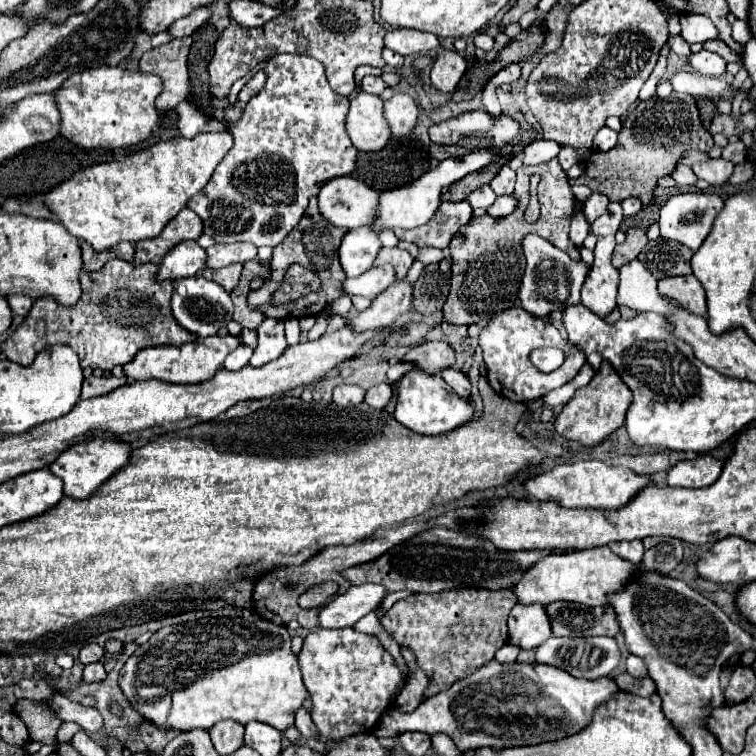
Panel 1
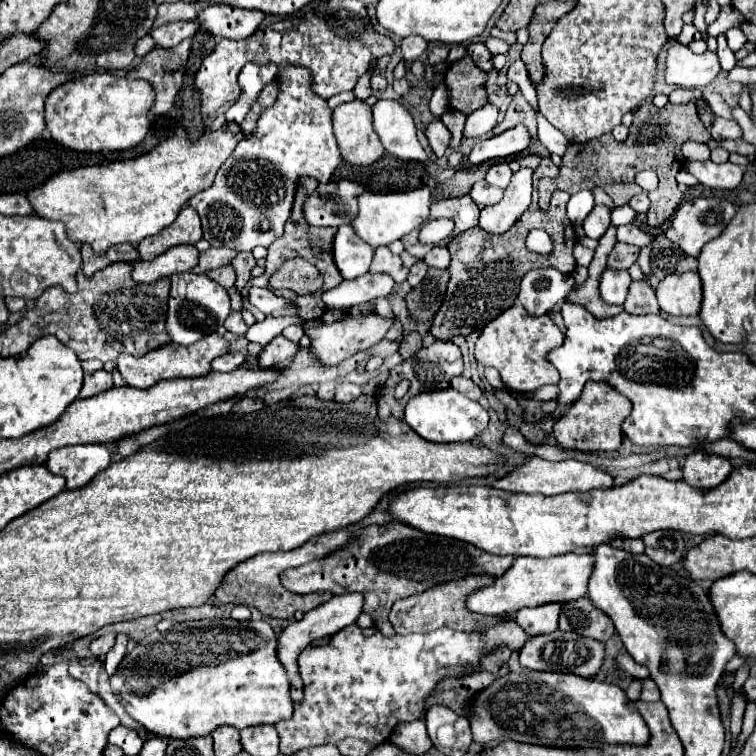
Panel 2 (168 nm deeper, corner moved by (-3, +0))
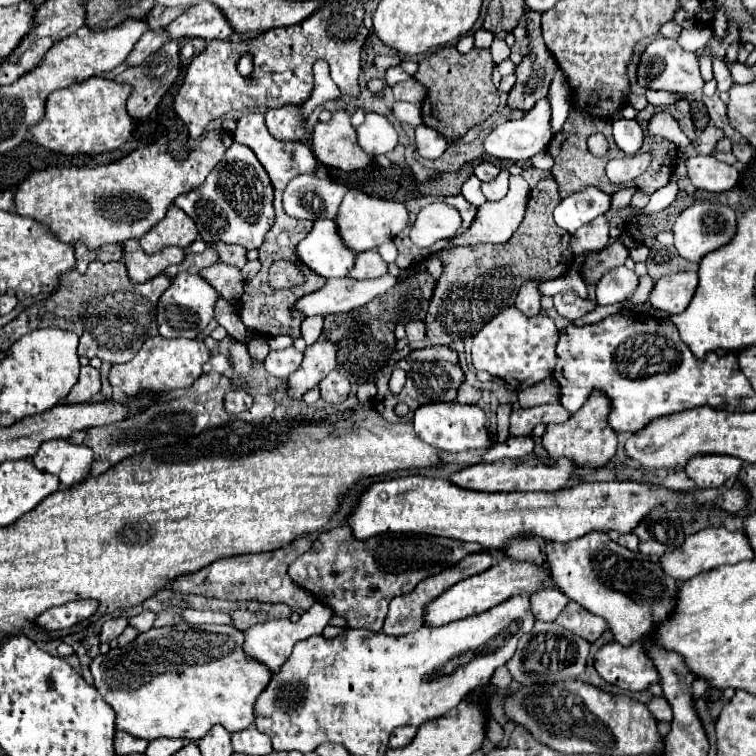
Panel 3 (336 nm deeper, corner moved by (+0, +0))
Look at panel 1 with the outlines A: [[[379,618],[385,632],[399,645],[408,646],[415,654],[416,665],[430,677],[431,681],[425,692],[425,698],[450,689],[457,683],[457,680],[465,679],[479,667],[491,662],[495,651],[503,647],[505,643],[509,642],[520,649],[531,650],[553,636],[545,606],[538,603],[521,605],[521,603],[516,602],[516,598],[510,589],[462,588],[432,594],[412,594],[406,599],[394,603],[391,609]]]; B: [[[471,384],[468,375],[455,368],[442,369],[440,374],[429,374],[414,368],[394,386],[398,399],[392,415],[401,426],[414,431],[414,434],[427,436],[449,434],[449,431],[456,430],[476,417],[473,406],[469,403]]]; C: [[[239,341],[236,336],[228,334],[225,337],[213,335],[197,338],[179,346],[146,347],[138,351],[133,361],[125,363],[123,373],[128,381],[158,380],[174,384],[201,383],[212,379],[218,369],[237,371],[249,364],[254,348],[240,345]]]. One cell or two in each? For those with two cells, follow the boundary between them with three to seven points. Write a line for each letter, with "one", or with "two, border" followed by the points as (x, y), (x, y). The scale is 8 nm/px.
A: two, border (516, 602), (508, 612), (508, 641)
B: two, border (440, 374), (453, 390), (462, 398), (468, 400)
C: two, border (239, 343), (224, 359), (221, 364), (222, 367)

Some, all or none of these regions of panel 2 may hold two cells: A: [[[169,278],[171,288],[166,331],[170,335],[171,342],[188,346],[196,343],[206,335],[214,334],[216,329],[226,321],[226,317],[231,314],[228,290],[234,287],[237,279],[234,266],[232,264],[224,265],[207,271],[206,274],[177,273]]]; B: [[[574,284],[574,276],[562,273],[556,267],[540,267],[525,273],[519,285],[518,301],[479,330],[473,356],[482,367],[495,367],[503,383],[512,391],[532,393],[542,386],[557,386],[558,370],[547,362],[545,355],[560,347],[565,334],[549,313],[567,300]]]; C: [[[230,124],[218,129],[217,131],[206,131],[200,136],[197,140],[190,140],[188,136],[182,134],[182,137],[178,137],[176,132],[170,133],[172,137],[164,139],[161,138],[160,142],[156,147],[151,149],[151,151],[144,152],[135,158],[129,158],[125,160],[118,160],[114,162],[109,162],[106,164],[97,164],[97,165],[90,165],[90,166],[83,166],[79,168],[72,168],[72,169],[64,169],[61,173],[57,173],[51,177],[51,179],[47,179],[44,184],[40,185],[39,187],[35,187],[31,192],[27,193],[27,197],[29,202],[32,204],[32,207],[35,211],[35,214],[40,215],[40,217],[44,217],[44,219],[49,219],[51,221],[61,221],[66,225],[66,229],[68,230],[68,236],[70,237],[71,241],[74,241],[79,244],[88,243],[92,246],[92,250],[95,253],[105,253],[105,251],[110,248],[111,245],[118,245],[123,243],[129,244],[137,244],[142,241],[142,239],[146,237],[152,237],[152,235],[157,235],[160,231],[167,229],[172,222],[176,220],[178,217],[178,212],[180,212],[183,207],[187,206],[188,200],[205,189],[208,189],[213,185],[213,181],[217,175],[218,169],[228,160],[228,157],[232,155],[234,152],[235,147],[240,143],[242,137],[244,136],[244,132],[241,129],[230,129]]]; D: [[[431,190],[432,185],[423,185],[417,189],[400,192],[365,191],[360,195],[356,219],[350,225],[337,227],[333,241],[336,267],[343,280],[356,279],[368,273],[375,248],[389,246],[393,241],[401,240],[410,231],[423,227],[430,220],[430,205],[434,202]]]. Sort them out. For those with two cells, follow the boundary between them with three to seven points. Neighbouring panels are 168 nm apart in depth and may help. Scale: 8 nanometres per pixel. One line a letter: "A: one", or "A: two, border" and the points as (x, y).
A: two, border (206, 274), (216, 282), (227, 290)
B: two, border (517, 301), (529, 314), (548, 314)
C: one
D: two, border (351, 224), (352, 228), (366, 242), (375, 247)

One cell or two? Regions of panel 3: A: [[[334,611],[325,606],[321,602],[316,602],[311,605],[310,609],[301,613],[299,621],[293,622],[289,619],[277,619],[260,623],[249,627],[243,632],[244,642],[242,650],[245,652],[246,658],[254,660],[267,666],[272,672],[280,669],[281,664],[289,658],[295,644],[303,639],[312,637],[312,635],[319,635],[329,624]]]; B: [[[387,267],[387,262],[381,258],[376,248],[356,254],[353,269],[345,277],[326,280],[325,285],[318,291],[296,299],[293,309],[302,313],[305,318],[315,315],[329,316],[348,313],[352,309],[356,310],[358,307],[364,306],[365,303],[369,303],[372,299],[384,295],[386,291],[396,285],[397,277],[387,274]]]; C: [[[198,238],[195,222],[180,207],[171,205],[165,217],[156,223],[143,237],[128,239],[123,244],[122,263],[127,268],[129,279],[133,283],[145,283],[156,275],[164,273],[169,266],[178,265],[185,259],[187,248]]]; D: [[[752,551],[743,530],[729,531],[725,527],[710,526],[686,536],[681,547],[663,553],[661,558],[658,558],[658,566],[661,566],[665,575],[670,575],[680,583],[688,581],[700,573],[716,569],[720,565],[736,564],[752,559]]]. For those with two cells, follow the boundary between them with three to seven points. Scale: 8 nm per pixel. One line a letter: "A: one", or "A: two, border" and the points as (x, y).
A: one
B: two, border (386, 274), (374, 278), (352, 278), (346, 276)
C: two, border (139, 240), (140, 246), (149, 253), (157, 252), (170, 245), (186, 250)
D: one

